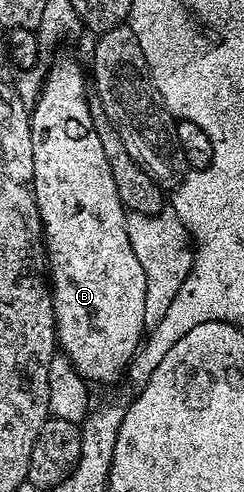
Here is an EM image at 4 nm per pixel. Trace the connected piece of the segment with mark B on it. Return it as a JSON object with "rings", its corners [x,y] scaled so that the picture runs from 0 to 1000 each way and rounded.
{"rings":[[[254,120],[205,146],[197,142],[184,146],[180,167],[160,183],[156,197],[131,211],[123,260],[131,262],[131,319],[148,325],[131,386],[139,404],[156,411],[156,431],[172,443],[172,467],[197,528],[197,567],[213,577],[221,604],[221,671],[238,677],[234,703],[246,707],[250,720],[287,732],[291,742],[307,746],[340,772],[365,774],[373,780],[381,780],[377,776],[467,778],[496,762],[504,768],[520,760],[529,742],[549,724],[561,722],[607,673],[598,638],[590,636],[598,565],[590,563],[590,547],[574,547],[574,530],[557,524],[557,514],[541,514],[541,490],[525,490],[525,465],[516,463],[525,431],[475,392],[475,368],[459,368],[459,343],[443,343],[443,319],[426,319],[426,301],[410,295],[393,254],[377,254],[377,230],[369,228],[361,199],[361,152],[357,146],[352,152],[336,146],[336,136],[311,122]]]}

